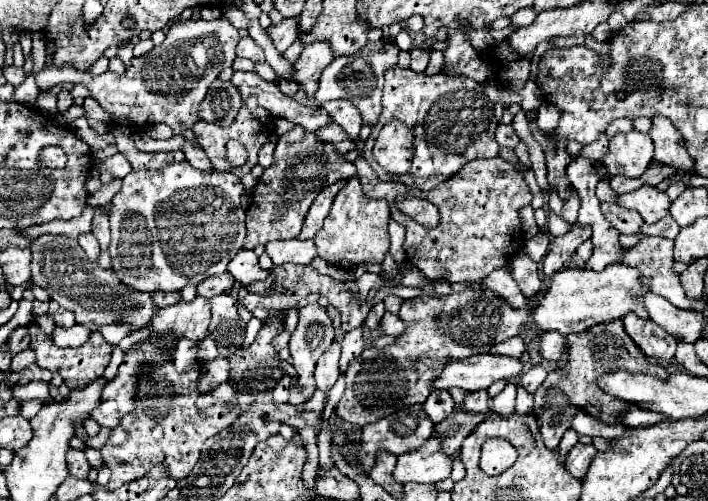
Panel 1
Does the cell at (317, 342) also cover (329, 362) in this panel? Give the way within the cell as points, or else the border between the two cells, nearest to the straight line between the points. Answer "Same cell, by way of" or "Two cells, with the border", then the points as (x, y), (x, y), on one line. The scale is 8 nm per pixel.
Two cells, with the border (316, 389), (314, 371), (317, 360), (327, 351), (327, 348), (331, 347), (332, 341), (338, 338)

